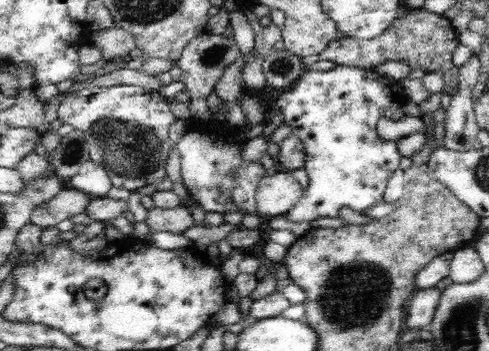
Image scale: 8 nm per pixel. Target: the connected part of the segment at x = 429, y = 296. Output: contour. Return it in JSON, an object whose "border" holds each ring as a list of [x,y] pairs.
{"border":[[[437,287],[416,290],[406,303],[405,329],[429,328],[441,296]]]}

